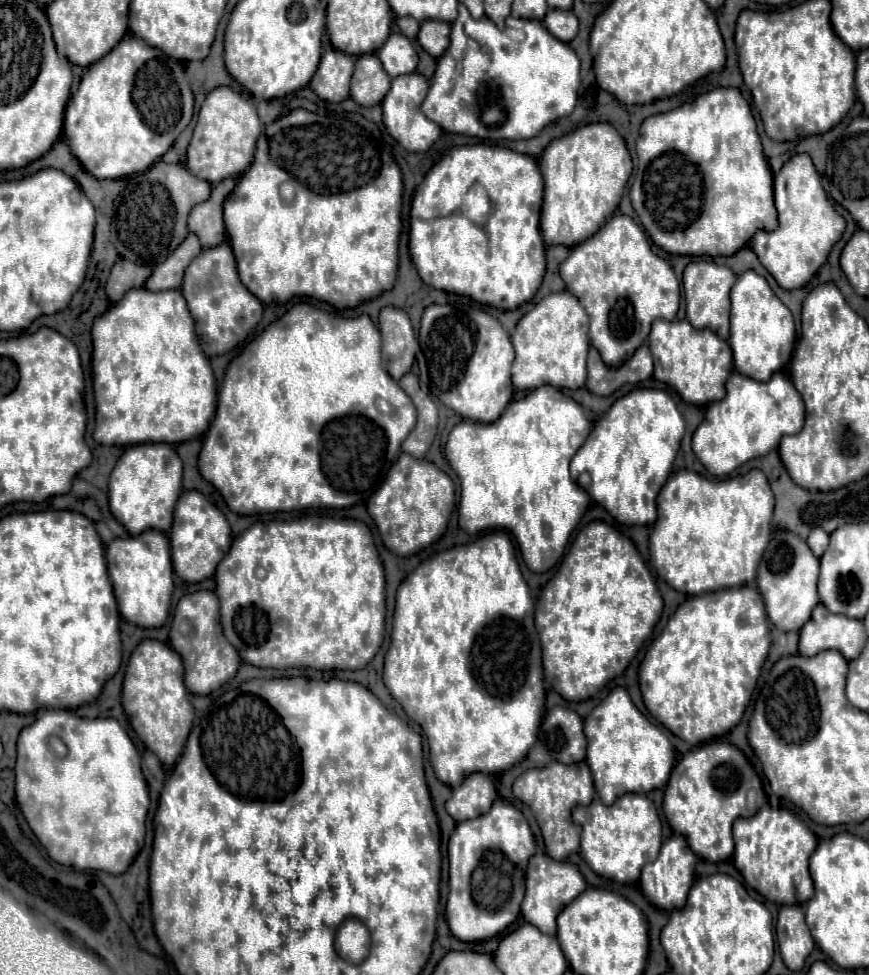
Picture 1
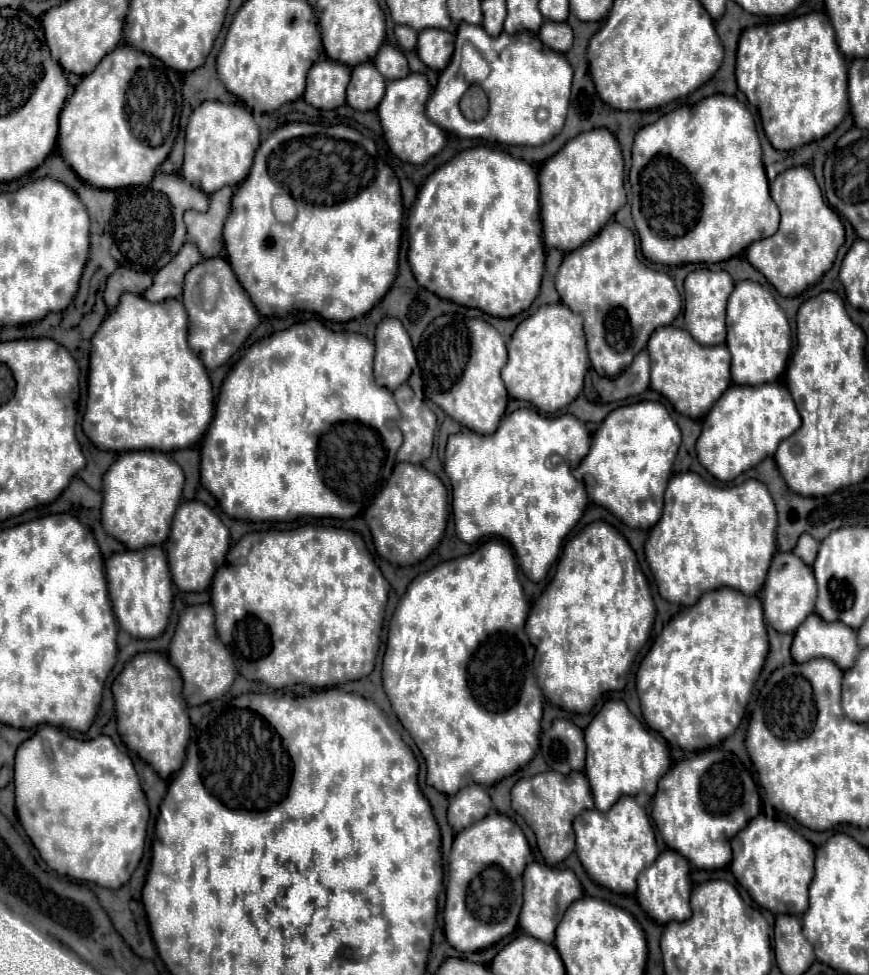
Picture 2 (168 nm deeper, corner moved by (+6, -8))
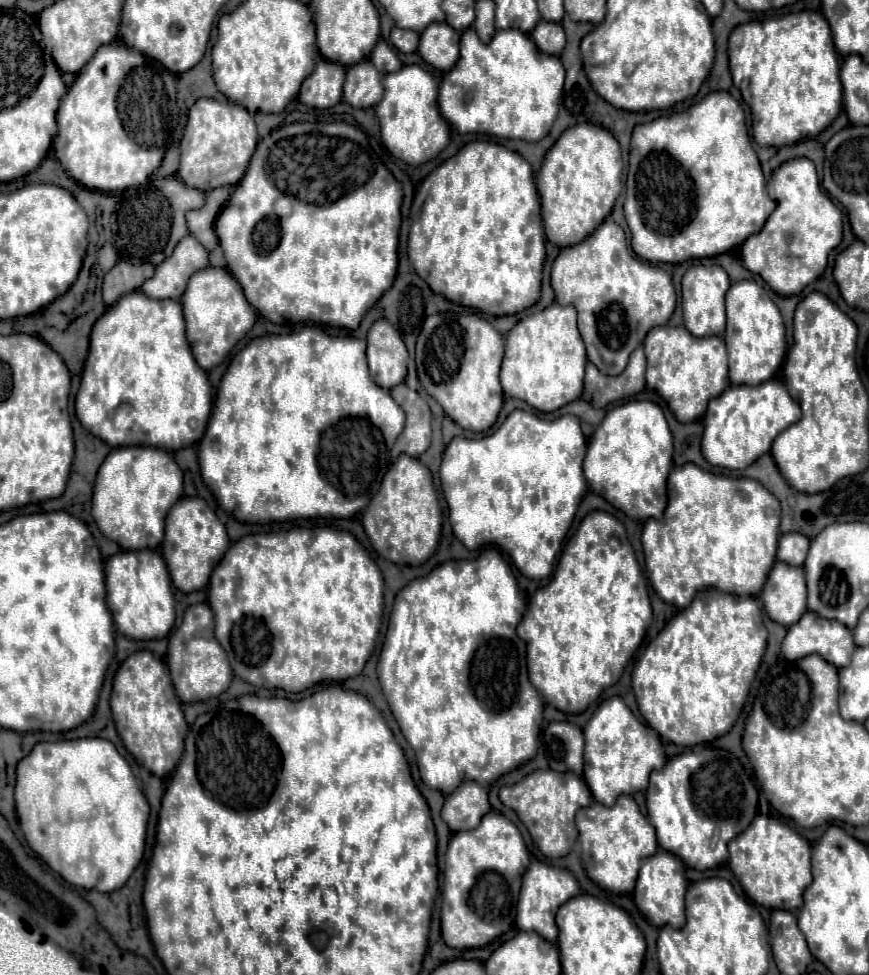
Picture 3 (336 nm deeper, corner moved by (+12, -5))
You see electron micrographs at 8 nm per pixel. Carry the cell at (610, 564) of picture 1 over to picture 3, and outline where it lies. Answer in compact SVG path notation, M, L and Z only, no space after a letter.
M591 512L581 520L577 532L565 544L553 580L533 594L529 610L517 626L519 638L527 642L529 680L545 698L545 702L557 710L567 714L583 712L591 702L599 698L605 688L613 686L621 678L649 624L651 602L647 586L643 582L623 524L607 512Z

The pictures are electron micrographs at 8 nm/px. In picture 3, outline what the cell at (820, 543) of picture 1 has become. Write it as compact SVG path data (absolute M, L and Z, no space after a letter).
M797 532L783 534L779 538L779 550L777 550L777 560L783 560L791 566L803 566L809 550L809 538Z

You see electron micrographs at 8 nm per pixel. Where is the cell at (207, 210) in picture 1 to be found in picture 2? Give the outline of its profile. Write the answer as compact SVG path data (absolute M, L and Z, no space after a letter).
M223 187L211 195L211 207L205 213L187 211L185 225L187 225L187 239L195 243L205 259L217 257L223 253L223 223L231 207L233 189Z

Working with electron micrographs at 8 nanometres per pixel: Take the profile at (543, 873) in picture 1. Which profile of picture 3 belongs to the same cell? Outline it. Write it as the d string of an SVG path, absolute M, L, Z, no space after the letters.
M533 862L523 874L515 924L519 926L519 930L537 932L537 934L541 934L541 938L545 938L545 940L549 938L549 942L555 942L555 938L557 938L557 926L555 926L557 908L577 894L581 894L581 888L569 870L557 868L557 866L551 866L545 862Z

